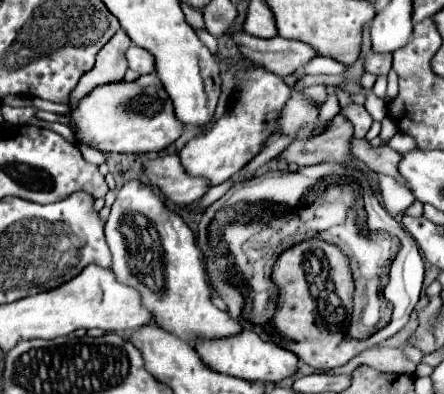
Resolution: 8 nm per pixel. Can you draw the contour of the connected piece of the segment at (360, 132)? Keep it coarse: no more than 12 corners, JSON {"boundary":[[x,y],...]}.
{"boundary":[[350,104],[339,114],[354,127],[354,137],[363,139],[373,119],[363,105]]}

